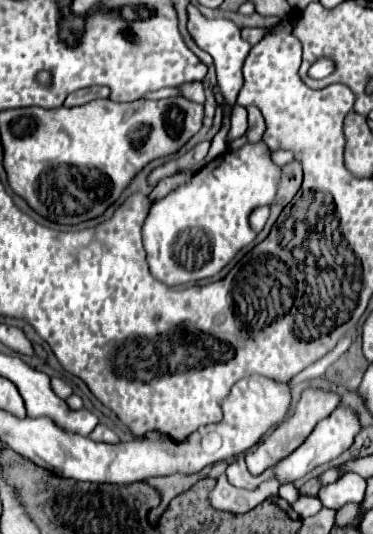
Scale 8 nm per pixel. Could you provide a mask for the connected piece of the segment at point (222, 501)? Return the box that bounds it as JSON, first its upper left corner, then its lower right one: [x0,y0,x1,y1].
[210,474,278,514]

